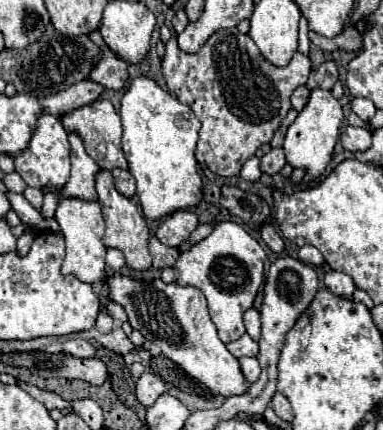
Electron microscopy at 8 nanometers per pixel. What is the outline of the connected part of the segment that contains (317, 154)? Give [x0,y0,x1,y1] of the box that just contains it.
[282,89,344,181]

